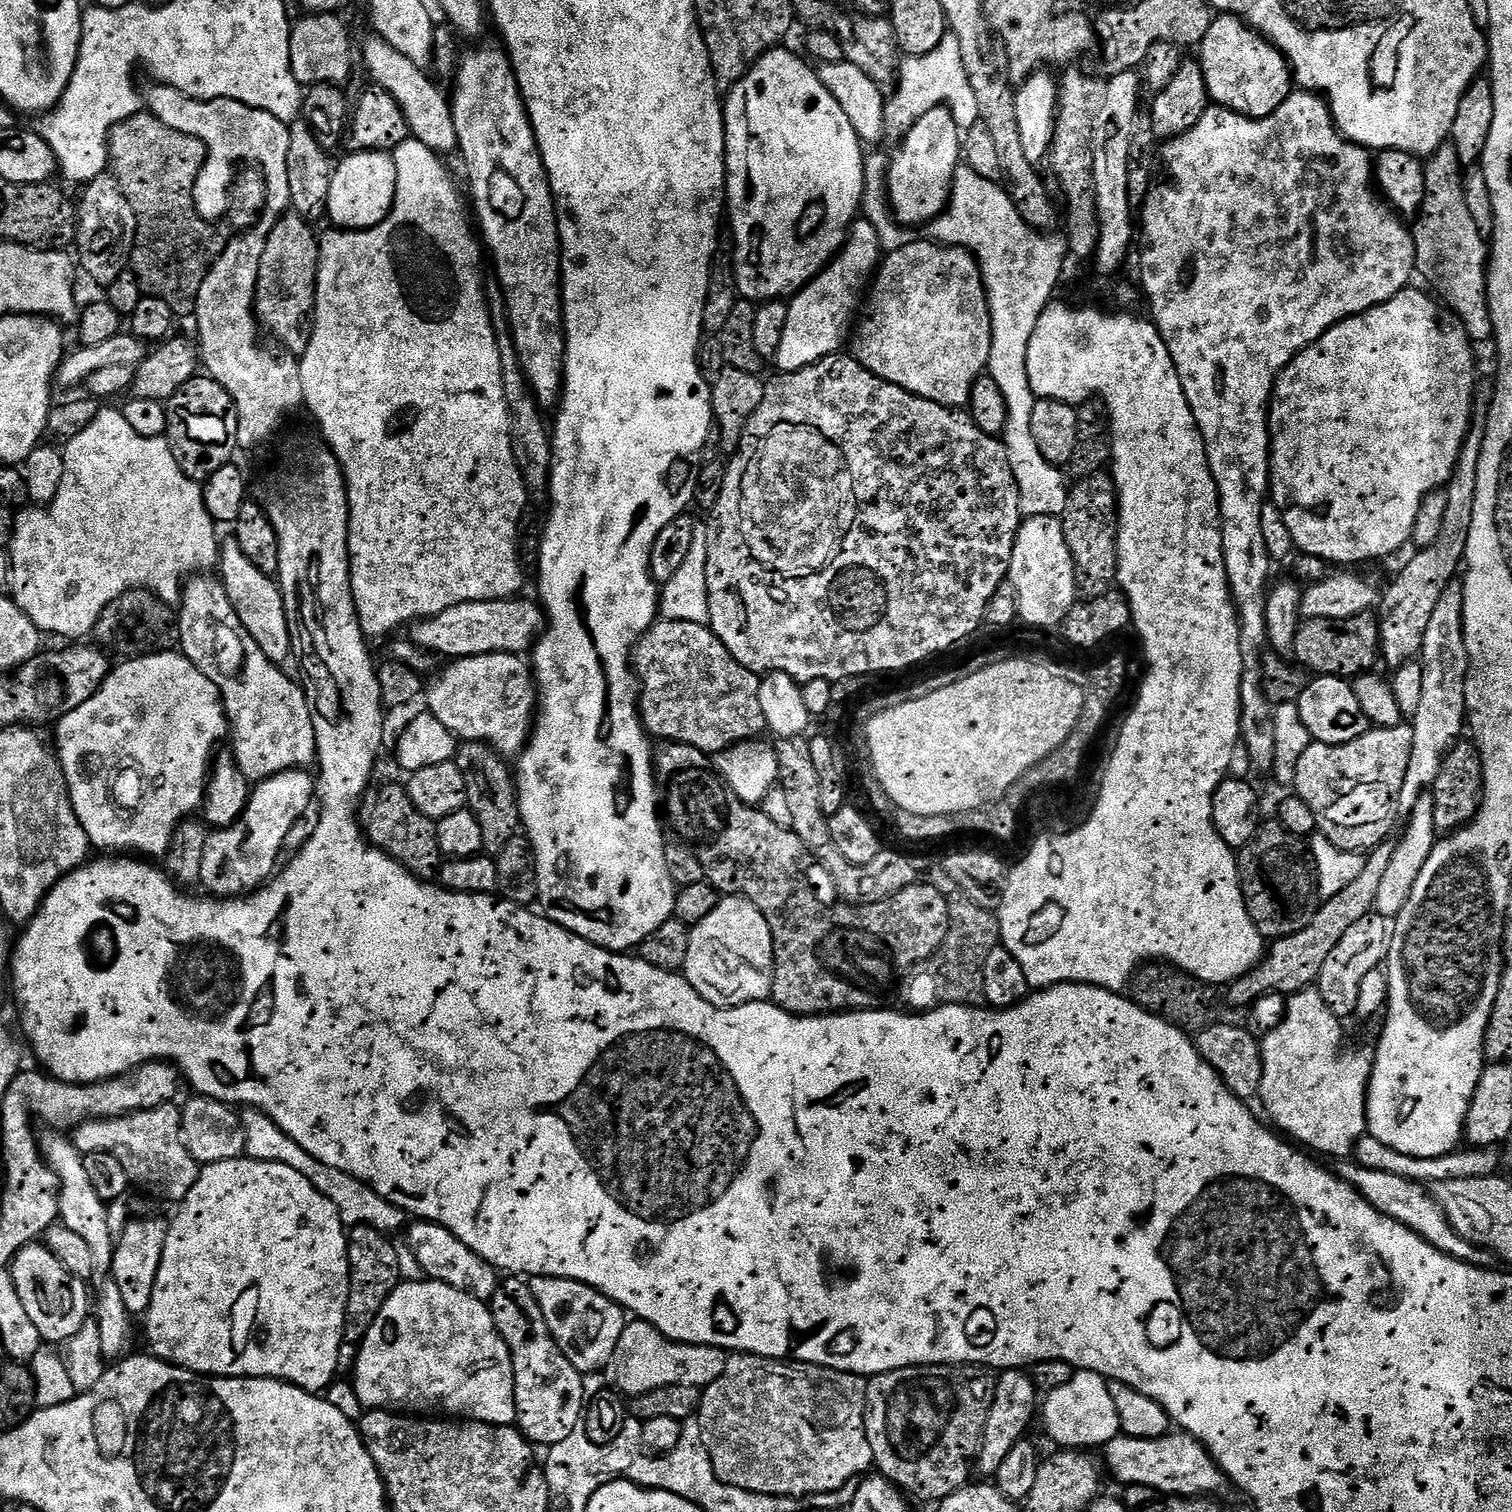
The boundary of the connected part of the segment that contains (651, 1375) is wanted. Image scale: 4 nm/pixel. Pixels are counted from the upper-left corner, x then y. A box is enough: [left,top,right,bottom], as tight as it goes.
[610,1318,729,1398]

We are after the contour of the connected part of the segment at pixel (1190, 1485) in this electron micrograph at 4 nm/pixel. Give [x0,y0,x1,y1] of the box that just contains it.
[1103,1430,1226,1498]

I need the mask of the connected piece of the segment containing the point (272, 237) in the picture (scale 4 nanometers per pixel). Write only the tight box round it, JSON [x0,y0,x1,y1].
[254,211,320,356]

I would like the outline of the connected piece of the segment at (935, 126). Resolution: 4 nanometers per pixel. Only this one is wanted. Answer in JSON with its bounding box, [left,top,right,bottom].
[888,106,962,226]

